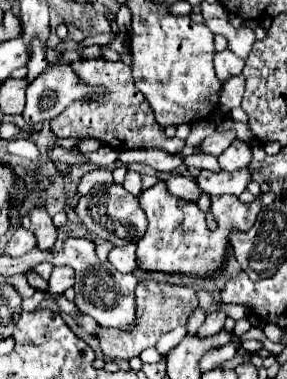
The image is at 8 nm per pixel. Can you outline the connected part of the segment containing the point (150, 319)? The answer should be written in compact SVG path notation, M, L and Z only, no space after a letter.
M139 281L137 283L137 323L133 331L117 331L117 329L105 329L101 327L99 335L95 339L101 345L101 351L105 353L107 359L133 359L141 351L155 347L159 337L177 325L187 325L189 315L193 309L199 305L197 295L189 287L179 287L179 285L167 285L167 283L157 283L157 281Z

